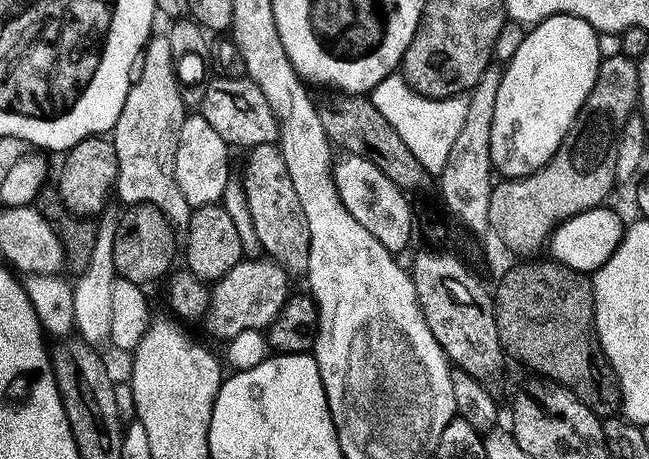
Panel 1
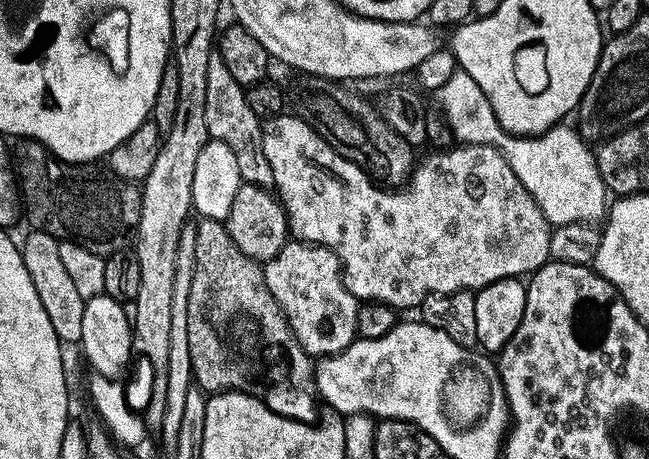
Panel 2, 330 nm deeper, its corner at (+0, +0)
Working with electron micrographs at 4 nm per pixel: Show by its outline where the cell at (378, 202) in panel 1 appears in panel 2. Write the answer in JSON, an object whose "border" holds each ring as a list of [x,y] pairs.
{"border":[[[295,114],[273,116],[265,119],[262,127],[264,129],[260,139],[262,150],[270,161],[270,170],[274,170],[274,188],[282,201],[282,208],[286,213],[286,224],[292,227],[291,235],[313,246],[330,249],[340,259],[344,284],[350,290],[350,294],[356,296],[357,301],[376,301],[380,304],[388,304],[397,310],[412,307],[415,309],[432,297],[451,296],[454,292],[475,293],[477,290],[485,288],[490,282],[498,282],[502,278],[527,277],[542,265],[547,264],[550,259],[550,238],[553,225],[549,224],[548,219],[544,217],[542,210],[526,190],[526,186],[522,186],[522,182],[518,182],[514,170],[510,170],[510,162],[506,162],[506,158],[500,151],[492,148],[489,144],[464,144],[463,146],[453,146],[447,150],[429,151],[429,156],[421,164],[419,161],[413,167],[412,175],[403,187],[399,190],[388,191],[373,180],[368,173],[363,172],[354,162],[342,158],[342,154],[338,154],[338,150],[334,150],[334,146],[330,146],[330,142],[323,140],[300,116]]]}

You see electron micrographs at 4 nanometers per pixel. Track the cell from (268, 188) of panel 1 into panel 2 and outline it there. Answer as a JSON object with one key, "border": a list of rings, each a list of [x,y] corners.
{"border":[[[219,54],[210,58],[210,67],[206,74],[206,130],[213,140],[226,142],[234,150],[234,159],[238,161],[238,174],[241,181],[259,188],[271,189],[274,185],[274,170],[270,170],[270,161],[262,150],[261,117],[250,110],[246,88],[234,80],[227,64]]]}

